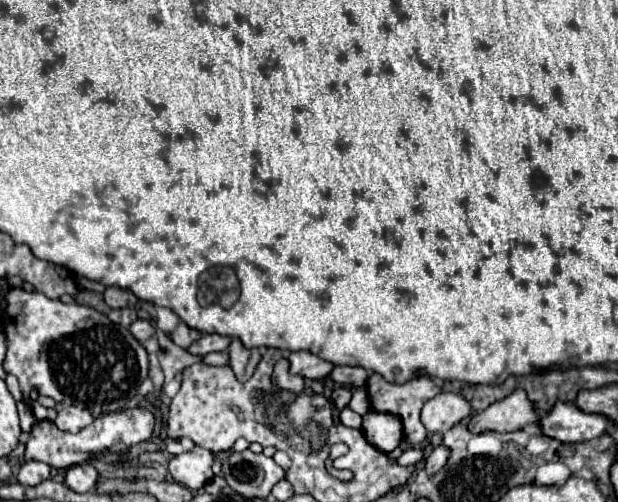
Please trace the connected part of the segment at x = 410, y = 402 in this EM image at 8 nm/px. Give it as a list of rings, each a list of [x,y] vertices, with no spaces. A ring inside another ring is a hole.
[[[371,374],[369,380],[367,380],[367,392],[369,392],[369,400],[371,400],[371,408],[373,410],[377,410],[377,412],[391,412],[391,414],[395,414],[395,416],[401,418],[403,430],[405,430],[405,438],[413,446],[419,446],[427,438],[427,430],[425,430],[425,426],[419,420],[419,412],[421,412],[423,404],[429,398],[437,396],[437,392],[439,392],[439,386],[431,380],[431,376],[425,374],[425,376],[411,378],[405,384],[391,384],[381,374]]]

